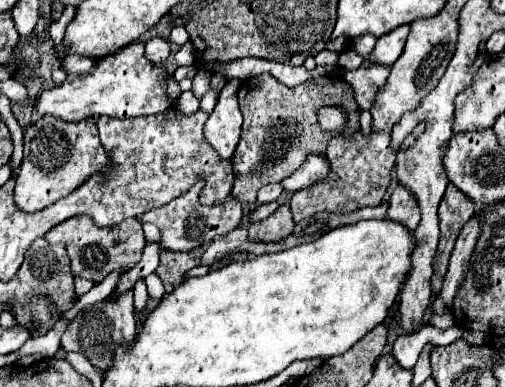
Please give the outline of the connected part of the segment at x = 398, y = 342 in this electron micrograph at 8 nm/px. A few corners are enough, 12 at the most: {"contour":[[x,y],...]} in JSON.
{"contour":[[423,325],[415,335],[399,335],[393,355],[413,369],[425,343],[449,345],[463,337],[453,325],[445,331]]}

